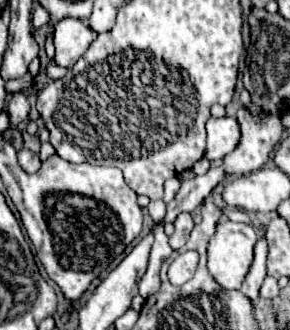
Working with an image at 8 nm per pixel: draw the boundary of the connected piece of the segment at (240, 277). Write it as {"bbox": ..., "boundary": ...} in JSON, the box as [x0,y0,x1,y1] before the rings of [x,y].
{"bbox":[210,219,258,289],"boundary":[[[228,219],[218,223],[210,239],[210,267],[212,277],[224,289],[240,289],[250,271],[250,261],[254,261],[254,241],[258,241],[254,227]]]}

